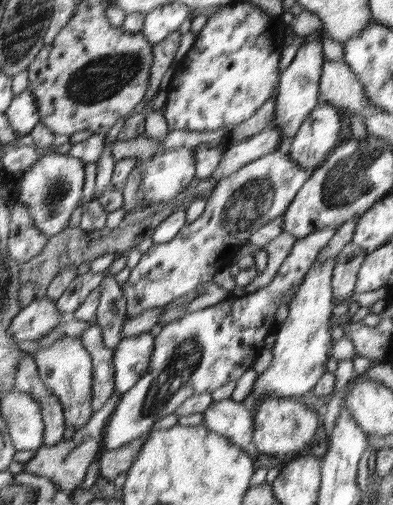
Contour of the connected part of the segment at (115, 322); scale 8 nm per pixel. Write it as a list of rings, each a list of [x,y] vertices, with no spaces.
[[[112,273],[103,278],[99,287],[100,300],[93,320],[101,328],[103,345],[113,350],[122,339],[119,336],[125,323],[126,299]]]

